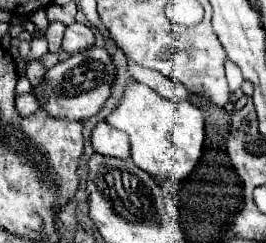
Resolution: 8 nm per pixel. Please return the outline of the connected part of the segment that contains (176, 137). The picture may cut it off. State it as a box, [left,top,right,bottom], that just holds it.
[105,82,203,180]

